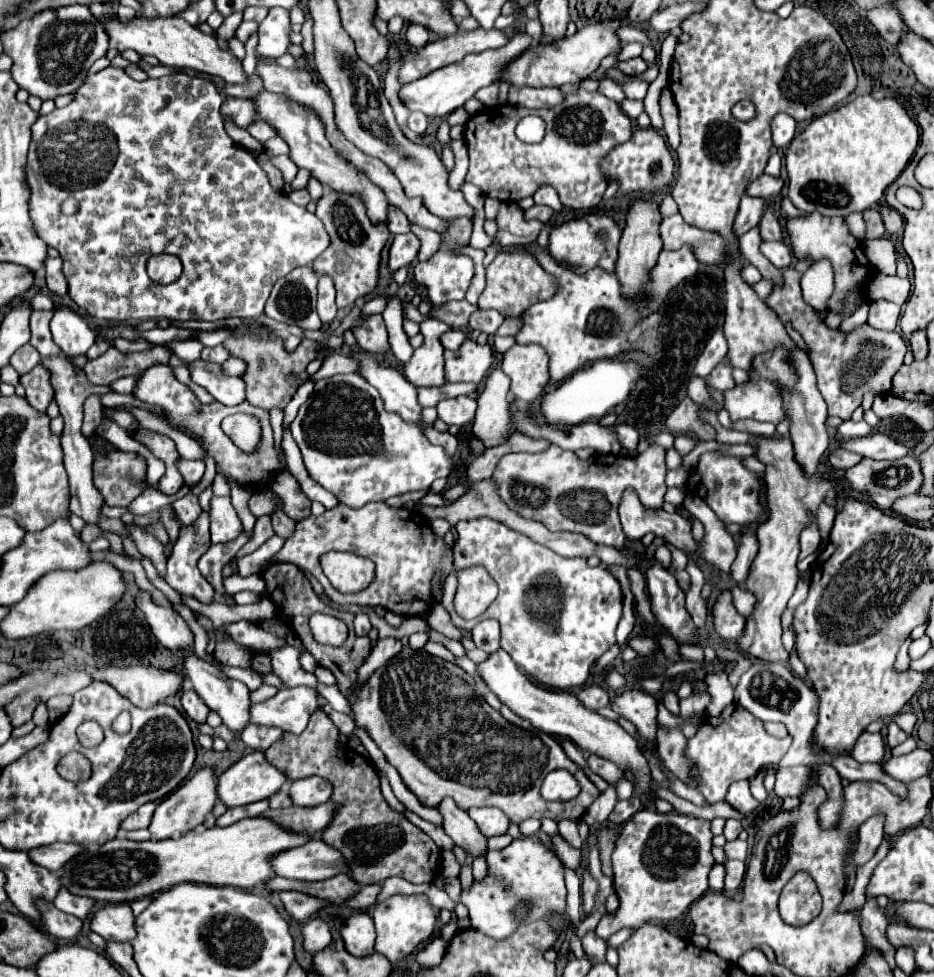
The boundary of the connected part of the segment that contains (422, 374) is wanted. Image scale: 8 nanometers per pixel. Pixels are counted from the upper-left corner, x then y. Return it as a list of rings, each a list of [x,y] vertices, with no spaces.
[[[435,318],[421,322],[421,334],[425,336],[425,342],[421,348],[415,350],[413,358],[405,364],[403,374],[405,378],[417,386],[437,386],[445,384],[443,376],[443,346],[439,342],[439,336],[447,332],[449,326],[445,322],[439,322]]]

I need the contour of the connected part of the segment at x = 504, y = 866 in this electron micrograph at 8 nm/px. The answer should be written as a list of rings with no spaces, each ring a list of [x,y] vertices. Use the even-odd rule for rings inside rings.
[[[537,838],[513,840],[503,850],[487,852],[487,874],[483,880],[473,880],[467,890],[461,890],[461,904],[467,906],[471,926],[491,938],[509,936],[521,923],[551,918],[555,908],[567,910],[567,888],[565,888],[565,866],[561,860]],[[529,900],[531,908],[528,913],[518,918],[514,913],[515,904]]]

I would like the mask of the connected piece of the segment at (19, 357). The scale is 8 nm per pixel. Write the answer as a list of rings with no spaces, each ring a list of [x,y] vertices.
[[[25,344],[23,348],[19,348],[13,356],[11,356],[11,366],[19,372],[19,374],[25,374],[29,372],[31,368],[35,368],[35,364],[39,364],[41,356],[39,352],[35,352],[35,346],[33,344]]]

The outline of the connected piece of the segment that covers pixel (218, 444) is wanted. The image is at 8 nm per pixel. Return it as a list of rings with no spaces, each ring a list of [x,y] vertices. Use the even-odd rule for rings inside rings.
[[[153,366],[149,368],[147,372],[143,372],[139,378],[137,378],[137,386],[133,390],[133,396],[149,406],[161,406],[161,414],[159,418],[163,418],[171,428],[183,432],[185,436],[193,438],[203,450],[207,456],[211,456],[217,464],[217,472],[223,474],[223,476],[231,476],[233,480],[237,480],[241,486],[245,488],[251,488],[253,492],[271,492],[271,484],[273,480],[277,478],[279,472],[285,470],[285,464],[279,460],[279,450],[275,448],[275,440],[273,440],[273,430],[271,430],[271,424],[269,424],[269,412],[263,412],[263,408],[255,408],[251,406],[247,400],[239,406],[233,406],[233,408],[227,408],[219,402],[211,402],[211,404],[203,404],[195,394],[193,390],[187,386],[187,384],[181,384],[175,374],[173,374],[173,368],[171,366]],[[235,412],[247,412],[247,414],[253,414],[261,420],[261,428],[263,428],[263,442],[259,446],[259,452],[257,454],[245,454],[241,452],[227,436],[225,432],[221,430],[221,420],[229,414],[235,414]]]

